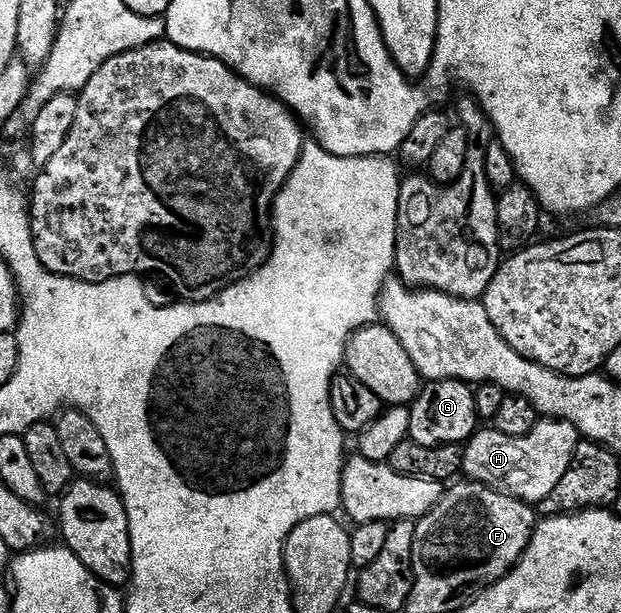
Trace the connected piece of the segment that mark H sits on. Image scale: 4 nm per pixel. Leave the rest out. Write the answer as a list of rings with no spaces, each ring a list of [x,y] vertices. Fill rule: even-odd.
[[[549,417],[539,421],[532,429],[532,433],[524,437],[508,437],[493,429],[487,429],[487,431],[479,429],[465,444],[466,456],[462,469],[467,480],[483,483],[500,493],[508,493],[512,497],[523,499],[525,503],[540,505],[548,497],[548,493],[552,493],[552,489],[556,489],[556,485],[560,485],[564,473],[568,473],[579,442],[578,430],[571,423]]]

